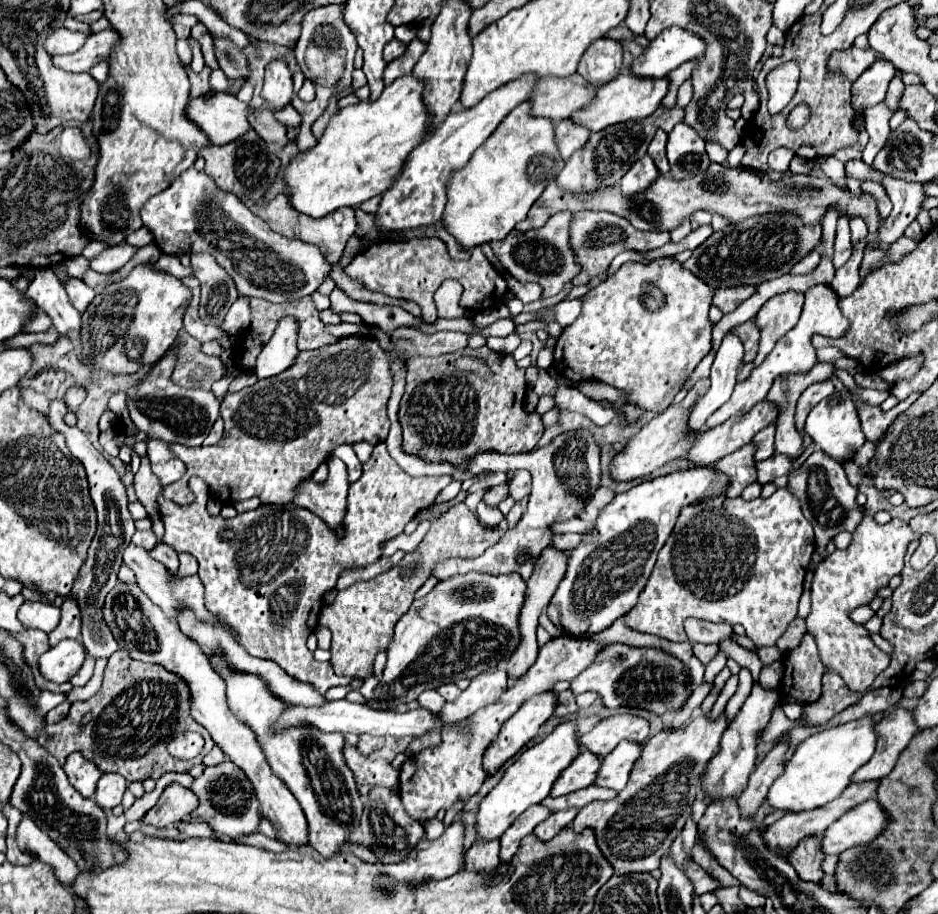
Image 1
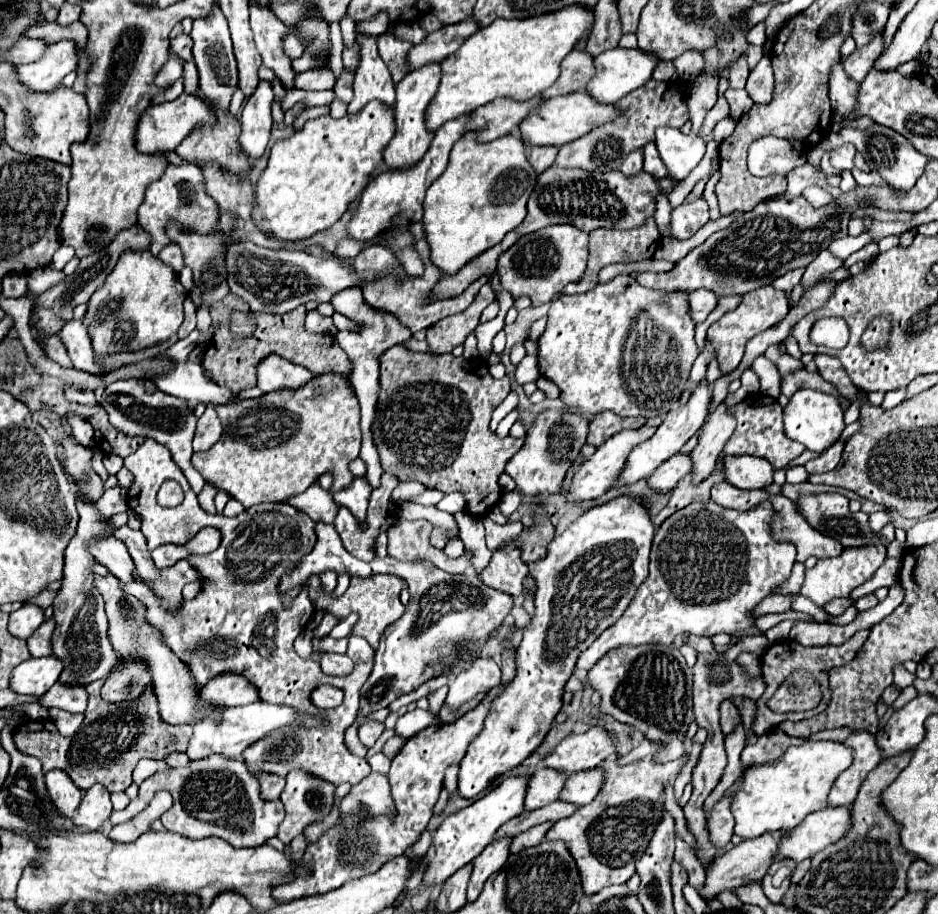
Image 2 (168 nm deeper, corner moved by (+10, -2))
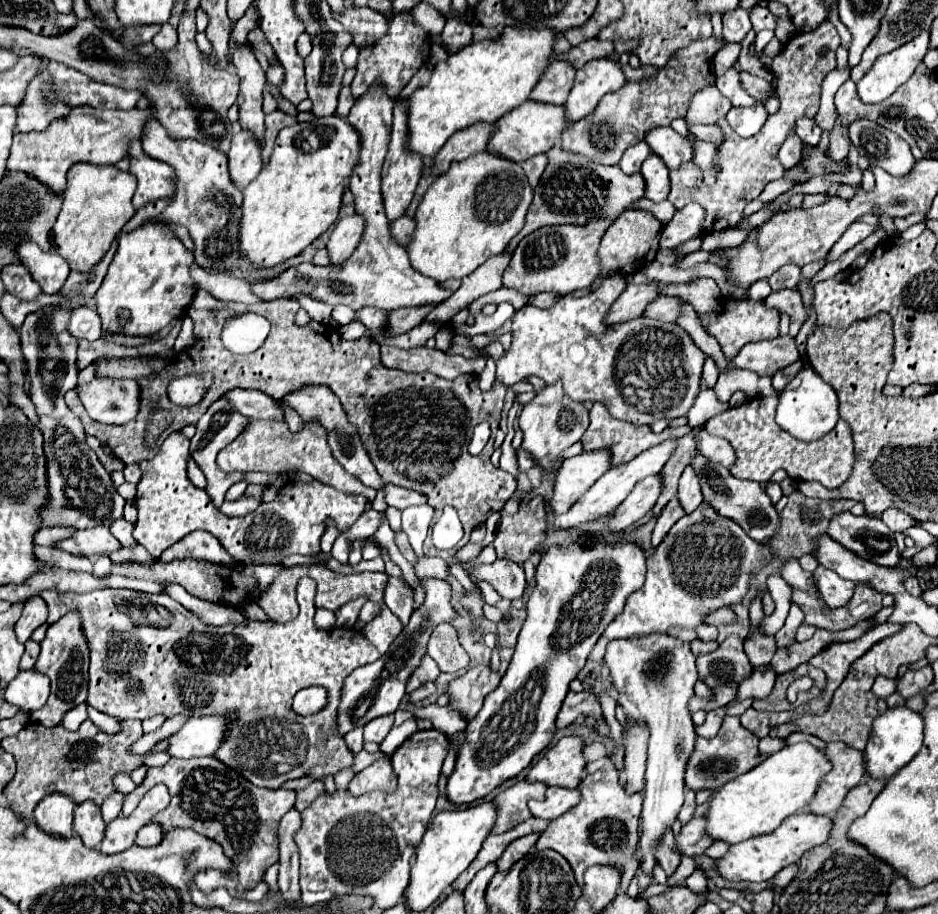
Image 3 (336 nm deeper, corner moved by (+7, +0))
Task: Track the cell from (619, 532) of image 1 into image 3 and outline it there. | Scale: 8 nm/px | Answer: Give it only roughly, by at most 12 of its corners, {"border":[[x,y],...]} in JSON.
{"border":[[638,544],[550,548],[452,804],[552,742],[568,684],[644,582]]}

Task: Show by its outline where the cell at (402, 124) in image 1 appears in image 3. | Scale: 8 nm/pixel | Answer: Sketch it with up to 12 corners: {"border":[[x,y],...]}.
{"border":[[340,116],[284,128],[242,190],[272,268],[334,222],[360,154]]}

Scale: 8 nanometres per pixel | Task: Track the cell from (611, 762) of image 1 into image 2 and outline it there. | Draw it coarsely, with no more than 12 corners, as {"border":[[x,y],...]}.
{"border":[[605,770],[573,772],[559,798],[585,806],[601,792]]}

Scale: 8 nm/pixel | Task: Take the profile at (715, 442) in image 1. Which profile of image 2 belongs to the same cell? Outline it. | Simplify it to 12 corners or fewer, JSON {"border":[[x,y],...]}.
{"border":[[673,454],[649,478],[657,492],[669,492],[693,468],[691,454]]}

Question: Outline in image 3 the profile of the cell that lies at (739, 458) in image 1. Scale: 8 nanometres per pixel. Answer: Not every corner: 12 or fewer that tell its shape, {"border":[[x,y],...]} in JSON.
{"border":[[676,498],[666,504],[652,532],[656,548],[670,528],[684,516]]}

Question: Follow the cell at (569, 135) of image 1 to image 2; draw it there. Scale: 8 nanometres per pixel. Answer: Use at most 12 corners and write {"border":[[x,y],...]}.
{"border":[[533,146],[529,162],[541,174],[557,158],[559,146]]}

